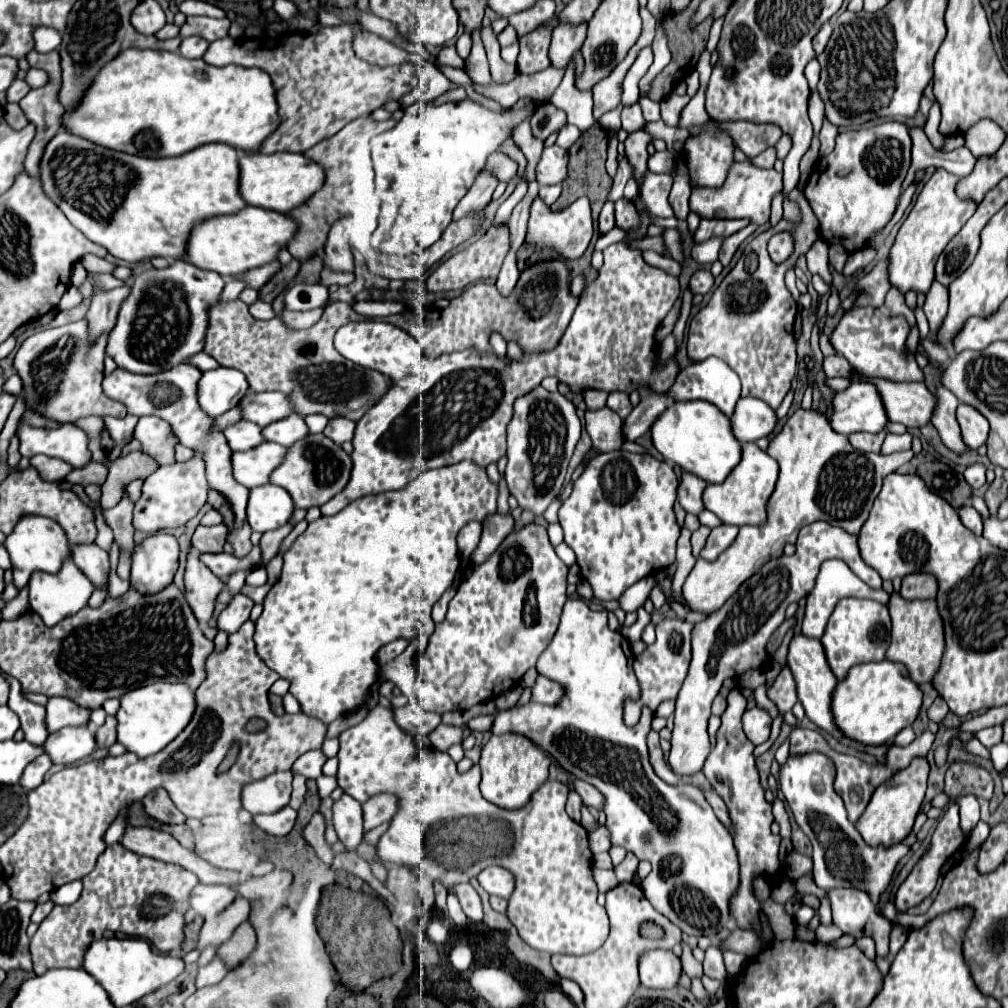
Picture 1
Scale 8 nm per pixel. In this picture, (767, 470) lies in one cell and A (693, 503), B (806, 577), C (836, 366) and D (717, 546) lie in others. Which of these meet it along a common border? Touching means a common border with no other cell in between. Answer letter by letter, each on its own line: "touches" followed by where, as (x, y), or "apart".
A: touches (702, 498)
B: apart
C: apart
D: touches (731, 524)

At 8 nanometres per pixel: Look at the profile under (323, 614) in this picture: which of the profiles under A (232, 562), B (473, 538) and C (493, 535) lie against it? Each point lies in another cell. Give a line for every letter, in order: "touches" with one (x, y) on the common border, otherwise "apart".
A: apart
B: touches (457, 536)
C: touches (488, 516)

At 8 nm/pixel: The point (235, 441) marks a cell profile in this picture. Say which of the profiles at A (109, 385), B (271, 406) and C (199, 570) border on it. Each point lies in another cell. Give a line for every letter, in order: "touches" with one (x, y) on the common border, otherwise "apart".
A: touches (227, 442)
B: touches (253, 422)
C: apart

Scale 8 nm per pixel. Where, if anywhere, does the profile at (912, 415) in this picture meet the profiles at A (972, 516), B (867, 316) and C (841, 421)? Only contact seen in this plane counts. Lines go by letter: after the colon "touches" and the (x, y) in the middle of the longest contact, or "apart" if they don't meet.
A: apart
B: touches (895, 381)
C: touches (881, 400)

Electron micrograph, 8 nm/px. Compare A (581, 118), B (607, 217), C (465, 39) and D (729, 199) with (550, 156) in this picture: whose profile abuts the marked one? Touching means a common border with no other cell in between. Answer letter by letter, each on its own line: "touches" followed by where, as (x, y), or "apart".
A: apart
B: apart
C: apart
D: apart

